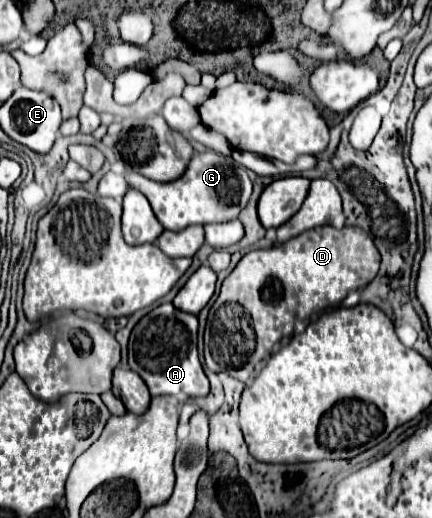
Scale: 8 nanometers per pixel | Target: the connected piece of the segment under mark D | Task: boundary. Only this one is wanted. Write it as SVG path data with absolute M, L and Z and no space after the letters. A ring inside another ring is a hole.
M326 225L326 227L310 229L310 231L294 237L286 243L274 245L268 249L254 249L254 251L246 253L240 259L240 263L236 265L236 269L224 279L222 291L220 291L220 299L230 301L230 303L238 303L246 309L246 313L252 317L250 327L256 333L256 347L246 357L246 361L242 361L238 365L240 369L238 369L236 377L240 377L240 381L246 381L250 375L254 375L256 363L260 363L264 357L268 357L272 353L272 347L282 337L292 335L294 325L298 321L304 321L312 313L322 311L326 307L340 305L344 299L344 293L366 287L378 275L378 269L380 269L380 253L378 253L374 241L370 239L370 235L362 227L336 229L336 227Z

